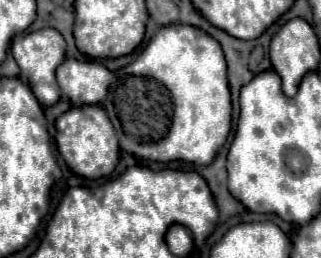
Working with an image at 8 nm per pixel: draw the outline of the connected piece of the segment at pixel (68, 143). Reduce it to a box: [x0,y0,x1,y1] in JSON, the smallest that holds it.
[55,106,119,178]

